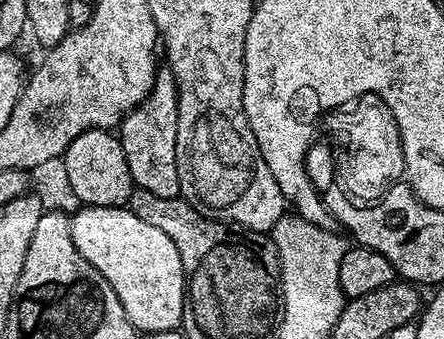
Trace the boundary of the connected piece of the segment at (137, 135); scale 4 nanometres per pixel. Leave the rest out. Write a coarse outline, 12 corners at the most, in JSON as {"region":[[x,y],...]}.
{"region":[[159,67],[117,129],[135,185],[179,198],[178,87]]}

